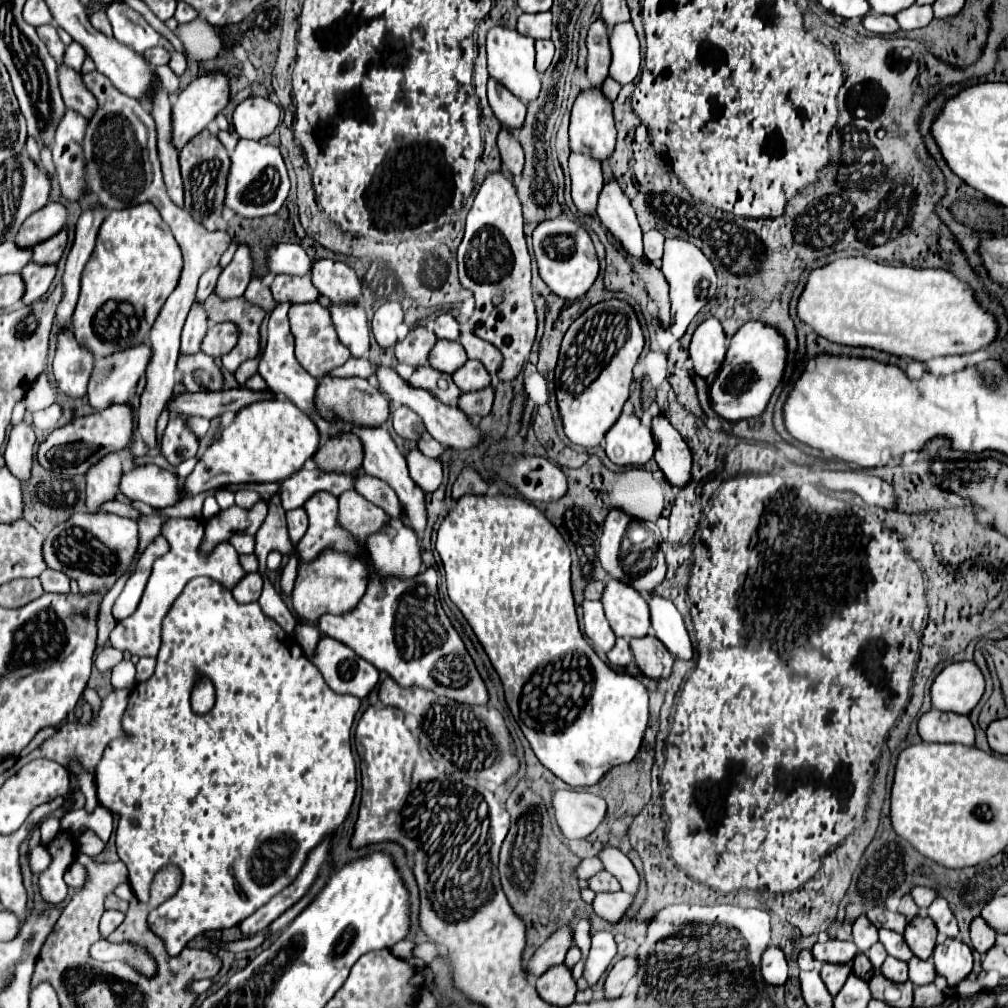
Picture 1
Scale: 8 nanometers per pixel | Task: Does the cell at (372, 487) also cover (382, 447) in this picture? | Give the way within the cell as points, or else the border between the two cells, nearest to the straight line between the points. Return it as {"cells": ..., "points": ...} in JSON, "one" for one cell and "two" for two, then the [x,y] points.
{"cells":"two","points":[[361,471],[378,477],[391,486],[401,504],[402,511],[399,518]]}

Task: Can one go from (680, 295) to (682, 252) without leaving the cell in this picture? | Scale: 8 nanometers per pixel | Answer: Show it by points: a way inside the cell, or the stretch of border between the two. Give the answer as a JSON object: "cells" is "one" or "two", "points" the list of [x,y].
{"cells":"one","points":[[680,274]]}

